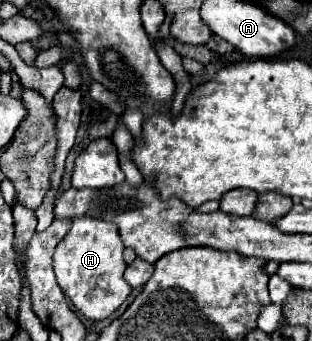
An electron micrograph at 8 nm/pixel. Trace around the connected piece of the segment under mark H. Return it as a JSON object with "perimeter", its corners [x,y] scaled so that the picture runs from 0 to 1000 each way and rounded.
{"perimeter":[[[237,636],[218,689],[186,713],[173,742],[173,801],[192,848],[231,894],[288,941],[353,930],[417,865],[423,842],[397,824],[391,801],[404,771],[391,760],[391,701],[365,654],[314,648],[295,636]]]}

